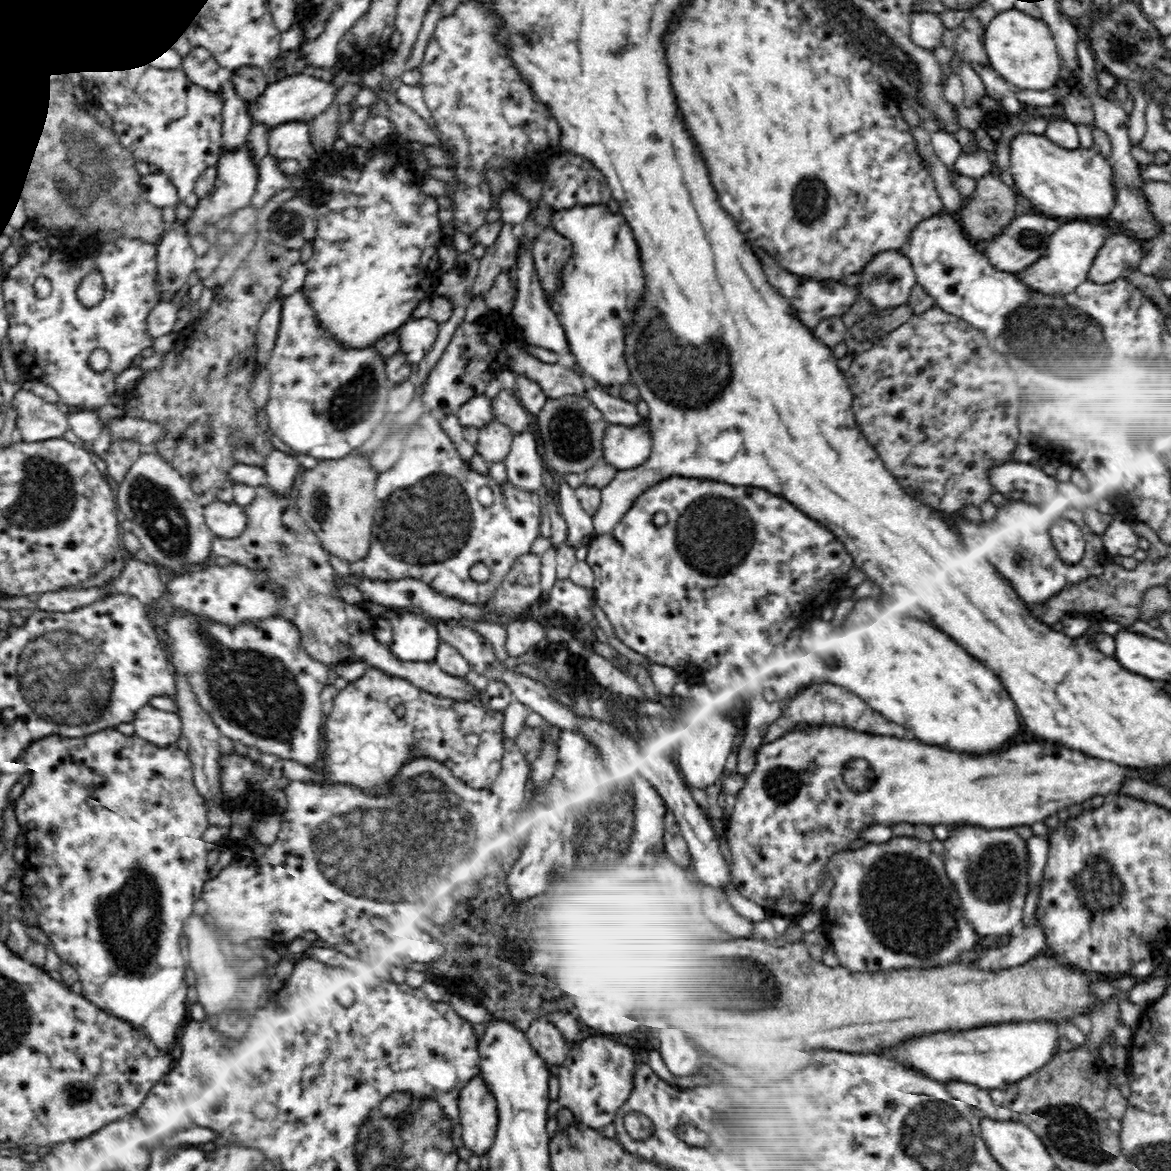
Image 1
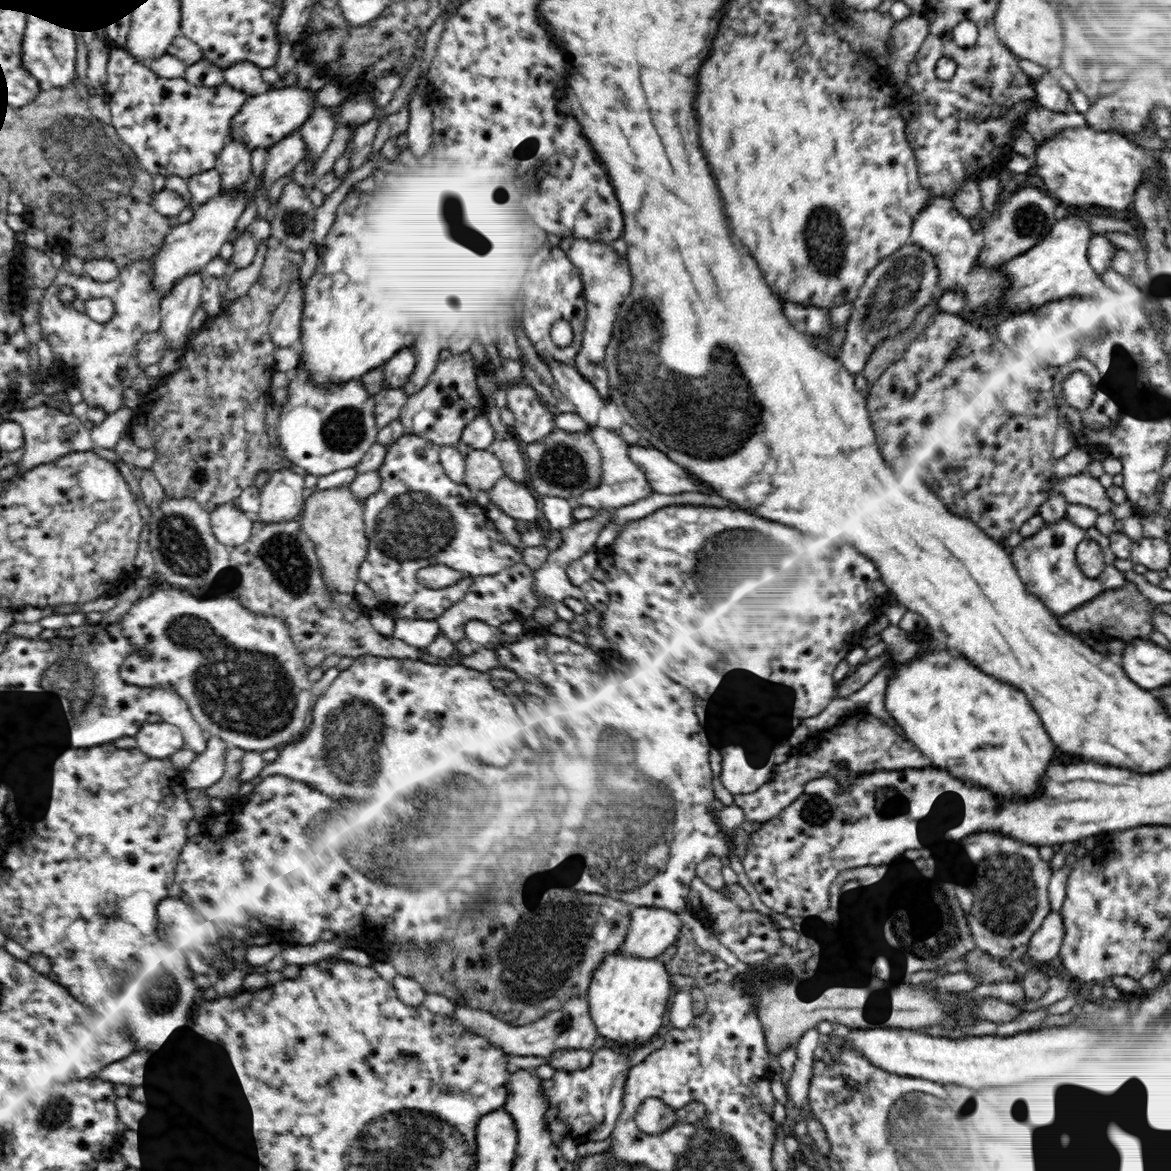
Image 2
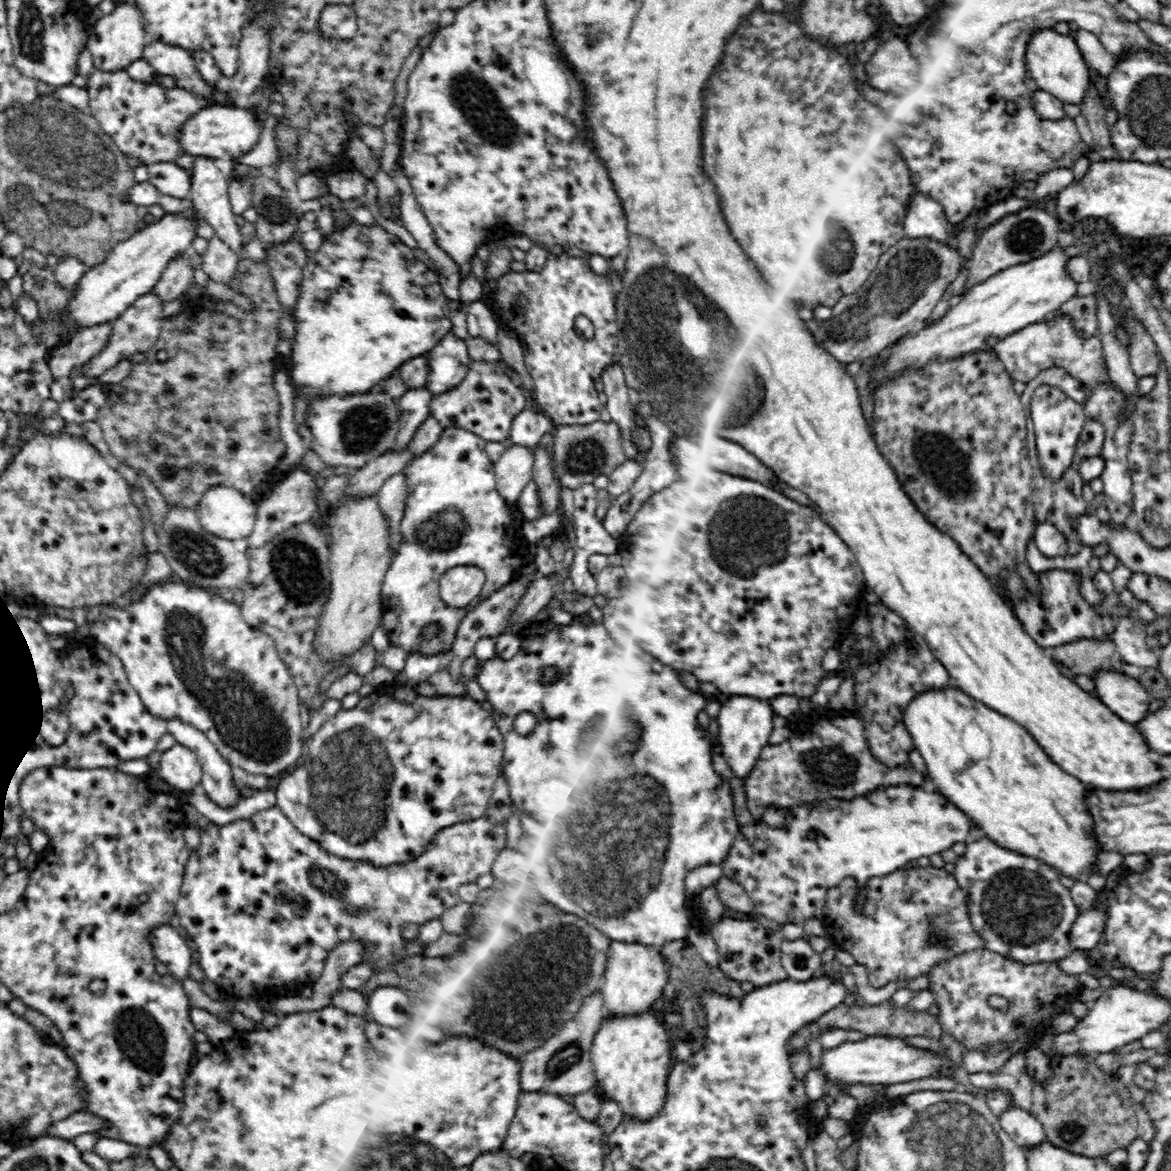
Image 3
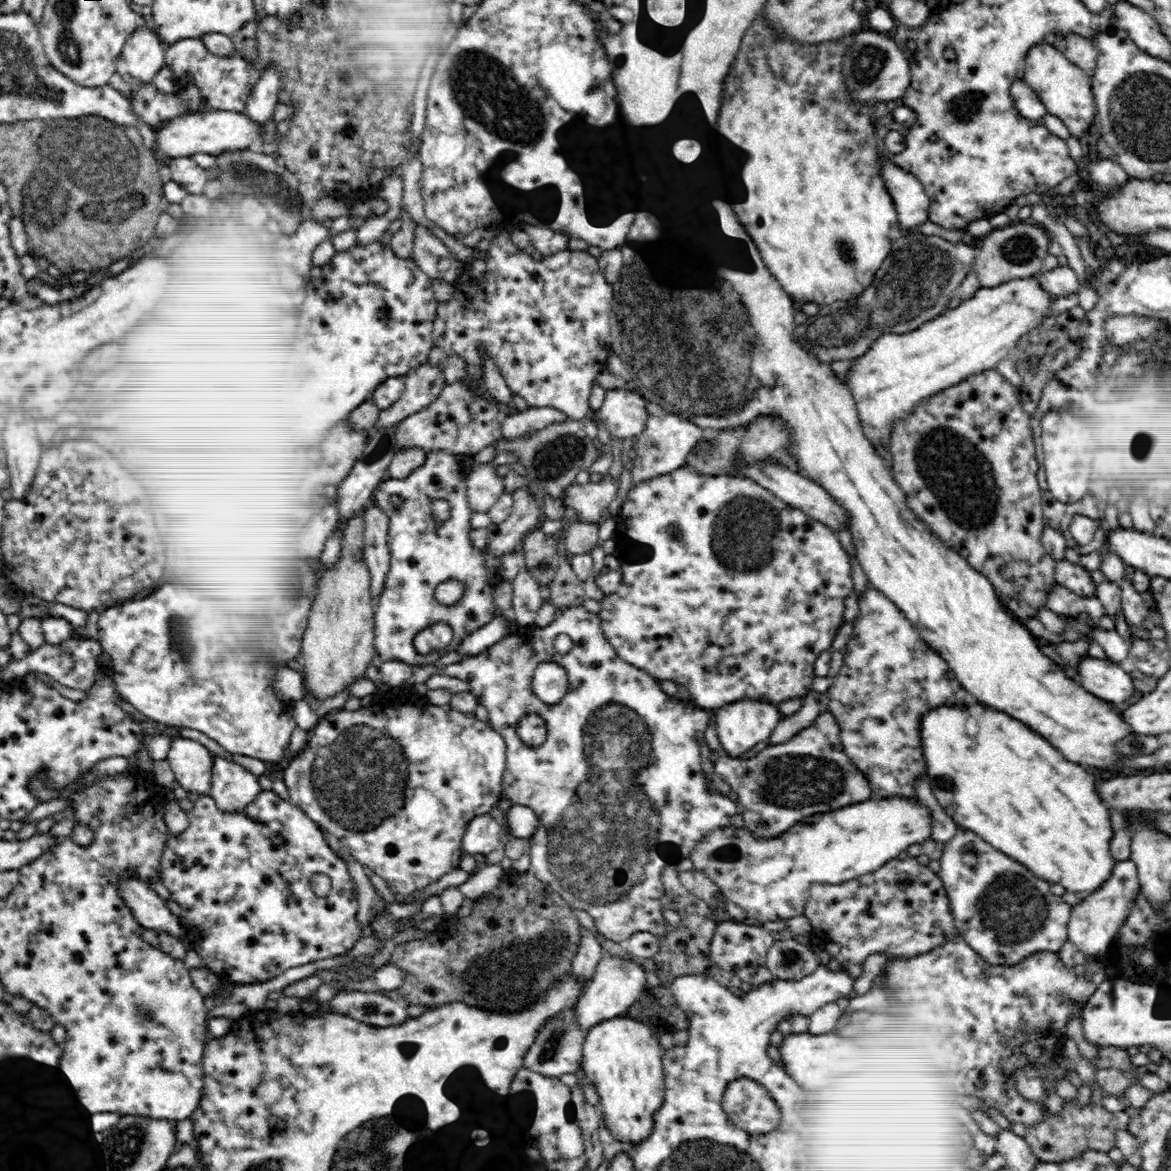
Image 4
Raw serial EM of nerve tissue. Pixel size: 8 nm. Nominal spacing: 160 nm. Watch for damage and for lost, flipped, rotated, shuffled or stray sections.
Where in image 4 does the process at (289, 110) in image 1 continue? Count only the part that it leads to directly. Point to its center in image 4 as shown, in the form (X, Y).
(212, 132)

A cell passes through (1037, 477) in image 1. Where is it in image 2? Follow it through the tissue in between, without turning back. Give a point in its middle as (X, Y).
(1081, 489)

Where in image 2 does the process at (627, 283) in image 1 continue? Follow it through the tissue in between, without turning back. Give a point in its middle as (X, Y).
(606, 279)

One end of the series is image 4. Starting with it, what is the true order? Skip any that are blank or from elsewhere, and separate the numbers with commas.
4, 3, 2, 1

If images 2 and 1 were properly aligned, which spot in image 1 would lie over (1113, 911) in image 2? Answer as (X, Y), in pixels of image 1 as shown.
(1109, 896)

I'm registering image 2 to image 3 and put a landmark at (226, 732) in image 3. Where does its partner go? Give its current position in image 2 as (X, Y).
(216, 715)

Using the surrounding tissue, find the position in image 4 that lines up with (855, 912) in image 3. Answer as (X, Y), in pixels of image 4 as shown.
(842, 909)

